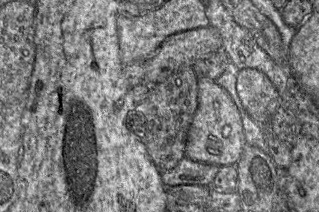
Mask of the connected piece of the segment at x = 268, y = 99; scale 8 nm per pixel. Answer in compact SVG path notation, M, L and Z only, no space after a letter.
M257 69L239 70L236 89L248 115L264 127L269 127L277 111L283 108L281 93L269 77Z

